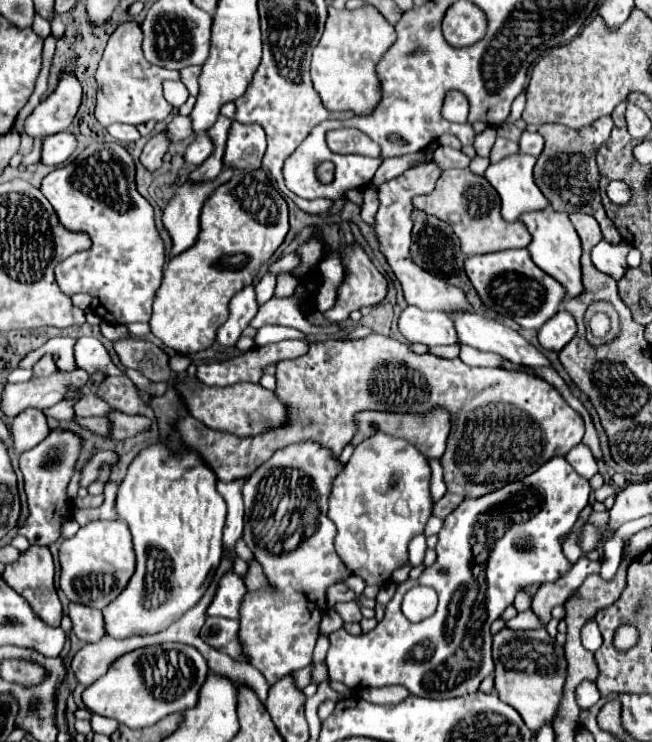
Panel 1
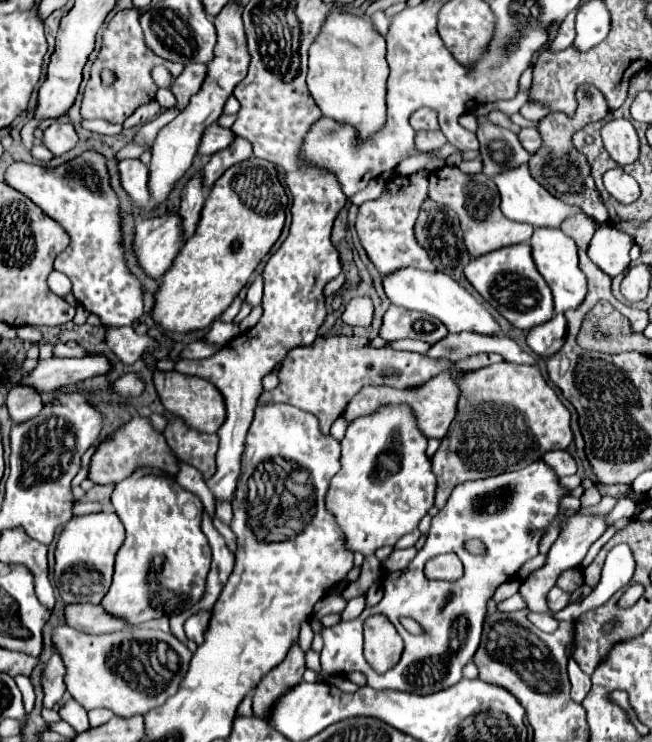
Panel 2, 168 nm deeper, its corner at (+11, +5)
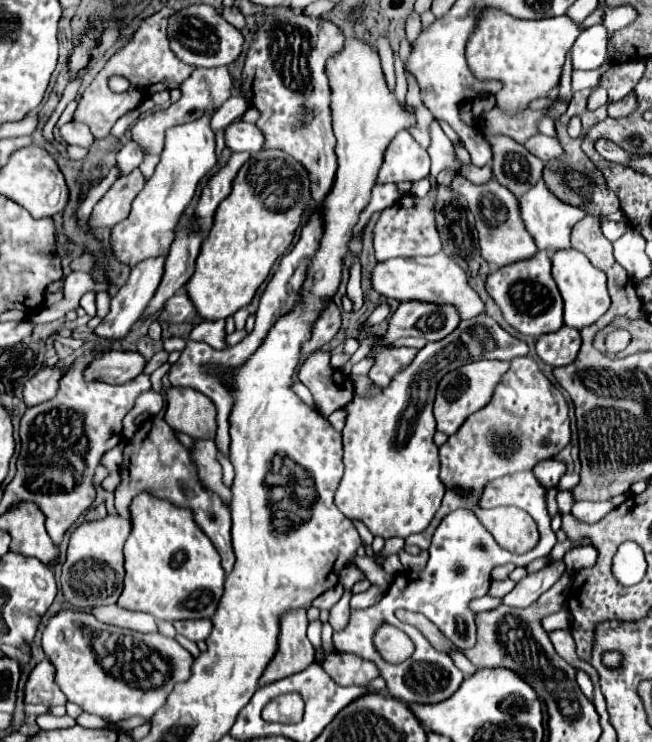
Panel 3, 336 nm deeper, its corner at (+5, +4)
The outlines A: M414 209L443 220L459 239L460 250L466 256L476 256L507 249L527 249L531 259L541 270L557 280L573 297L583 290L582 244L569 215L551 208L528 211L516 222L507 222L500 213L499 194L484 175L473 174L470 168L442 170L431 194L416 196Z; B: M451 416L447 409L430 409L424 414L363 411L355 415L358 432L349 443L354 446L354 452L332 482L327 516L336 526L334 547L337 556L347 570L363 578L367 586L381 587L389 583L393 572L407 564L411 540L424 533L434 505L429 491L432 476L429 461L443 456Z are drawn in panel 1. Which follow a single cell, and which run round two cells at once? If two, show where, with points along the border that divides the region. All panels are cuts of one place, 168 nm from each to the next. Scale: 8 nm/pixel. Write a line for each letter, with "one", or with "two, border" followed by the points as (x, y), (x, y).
A: two, border (518, 221), (524, 225), (530, 235), (530, 242), (526, 248)
B: two, border (354, 447), (366, 437), (376, 432), (384, 432), (403, 437), (428, 461)

